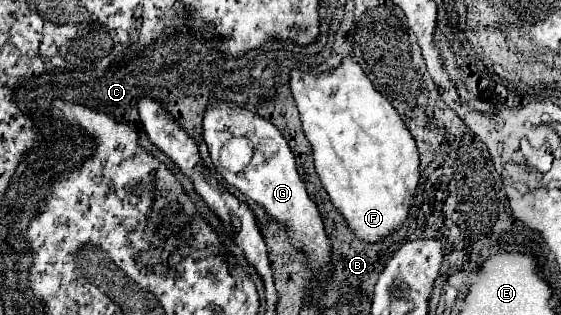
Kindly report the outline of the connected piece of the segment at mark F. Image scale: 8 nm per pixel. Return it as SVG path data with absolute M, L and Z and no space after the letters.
M349 57L325 75L291 71L289 87L313 149L315 171L335 209L359 241L373 245L391 237L405 223L419 185L417 145L399 113Z

